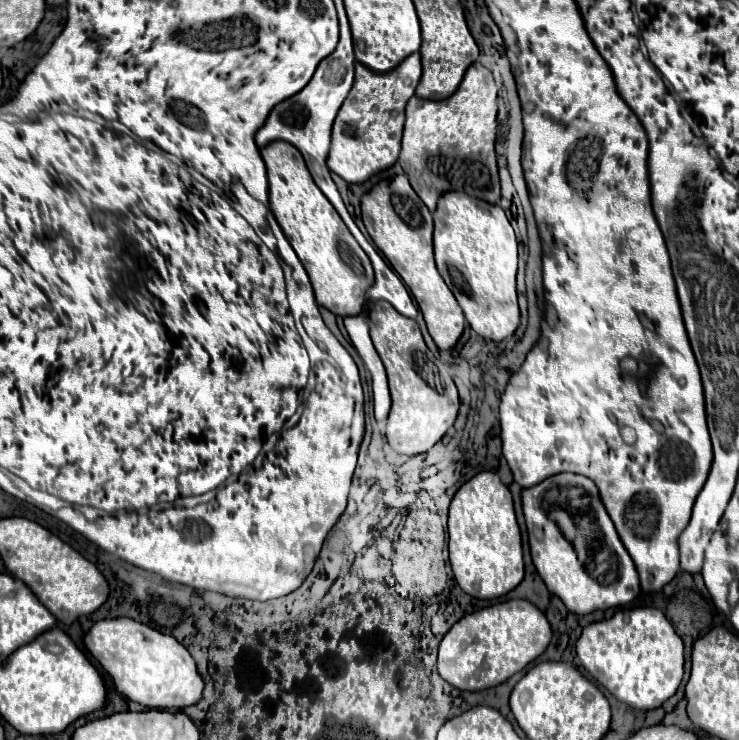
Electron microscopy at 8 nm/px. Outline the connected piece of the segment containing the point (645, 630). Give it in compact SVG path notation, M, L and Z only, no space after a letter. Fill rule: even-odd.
M632 607L616 611L614 617L598 623L590 623L584 627L578 643L576 653L584 665L584 669L602 685L606 687L618 701L634 707L634 709L656 709L666 699L670 699L684 675L684 643L674 631L672 623L666 615L656 607Z

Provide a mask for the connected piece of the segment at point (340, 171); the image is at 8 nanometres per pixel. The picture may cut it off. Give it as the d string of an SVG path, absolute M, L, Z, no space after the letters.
M412 53L388 73L376 73L362 63L356 63L356 79L352 91L342 103L332 127L332 145L328 155L330 171L348 183L364 183L372 175L390 169L396 163L404 127L404 107L414 95L420 75L420 53Z

